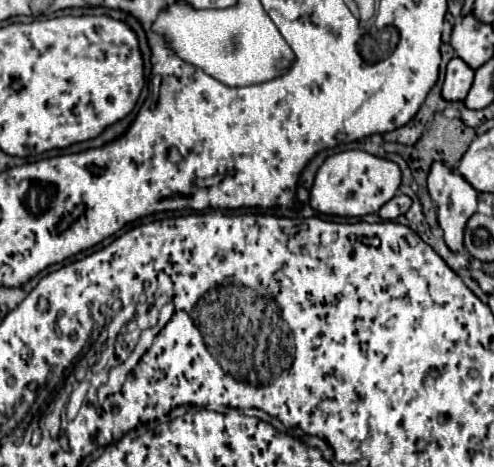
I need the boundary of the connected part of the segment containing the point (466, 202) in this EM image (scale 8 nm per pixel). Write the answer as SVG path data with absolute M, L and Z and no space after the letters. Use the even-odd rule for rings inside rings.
M434 161L428 173L428 191L432 201L438 205L438 223L444 231L444 241L452 251L462 249L462 233L464 223L470 219L472 213L476 213L478 207L478 191L452 167L448 167L444 161Z

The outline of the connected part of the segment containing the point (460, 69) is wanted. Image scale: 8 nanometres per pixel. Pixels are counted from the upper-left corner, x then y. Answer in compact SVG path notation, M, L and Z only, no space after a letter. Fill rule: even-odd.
M460 57L450 59L446 69L446 79L442 85L442 97L446 101L464 101L474 81L474 69L466 65Z

